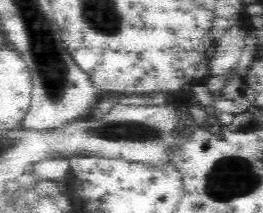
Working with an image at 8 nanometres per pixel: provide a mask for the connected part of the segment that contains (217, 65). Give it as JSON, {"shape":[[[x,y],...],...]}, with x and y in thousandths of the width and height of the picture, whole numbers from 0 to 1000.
{"shape":[[[901,122],[871,127],[859,136],[863,155],[848,164],[840,202],[825,211],[817,268],[802,286],[802,343],[810,352],[840,352],[875,324],[878,305],[909,296],[909,258],[924,230],[924,183],[932,183],[932,146]]]}

